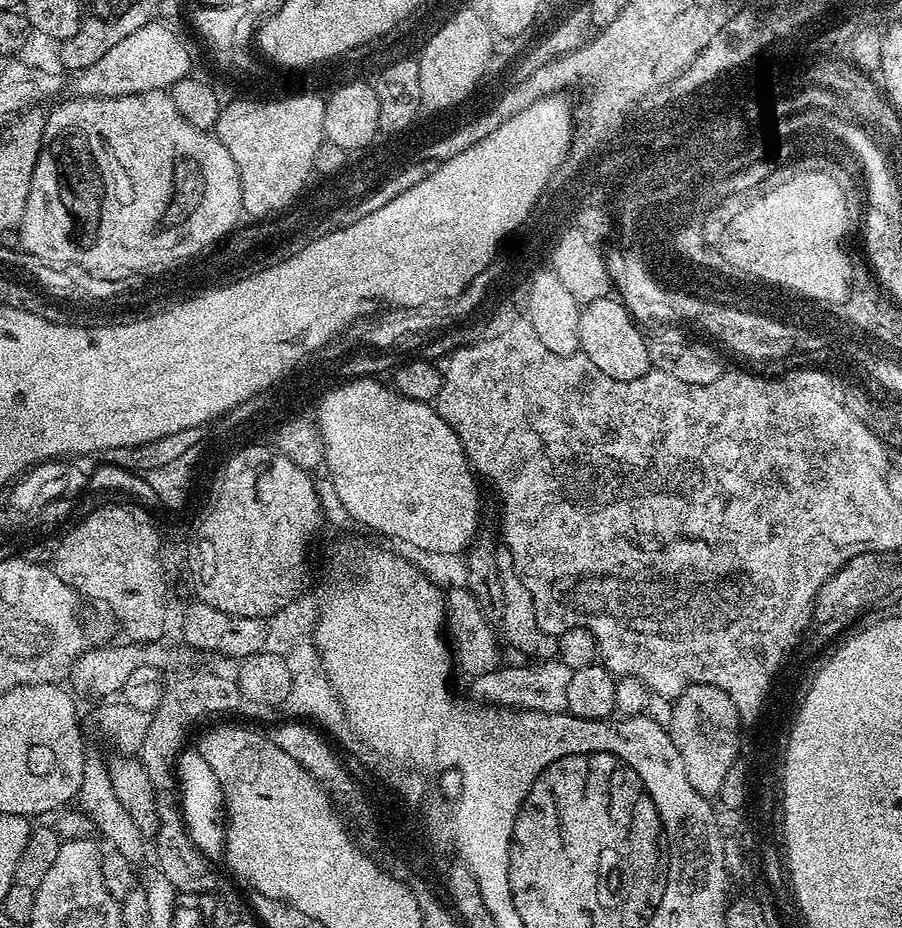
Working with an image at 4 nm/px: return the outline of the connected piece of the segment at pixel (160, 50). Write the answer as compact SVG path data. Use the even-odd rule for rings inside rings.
M159 19L152 20L146 26L134 30L127 38L122 38L94 66L86 66L86 70L75 73L76 96L129 96L143 92L168 90L174 82L189 75L193 71L192 56L180 36L167 23Z

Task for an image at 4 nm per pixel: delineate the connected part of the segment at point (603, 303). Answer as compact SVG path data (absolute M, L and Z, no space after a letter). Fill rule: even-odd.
M611 295L603 296L601 300L595 300L589 304L583 305L580 310L580 352L602 370L602 374L610 374L610 378L619 380L633 380L642 378L650 370L648 362L648 341L645 333L640 333L641 325L633 319L628 309L624 307L619 299Z

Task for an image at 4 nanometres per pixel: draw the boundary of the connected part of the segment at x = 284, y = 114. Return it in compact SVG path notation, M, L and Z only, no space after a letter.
M305 91L299 95L297 100L284 100L284 104L232 104L223 111L220 134L216 139L222 142L222 146L228 144L226 150L230 150L234 166L244 171L245 205L248 210L273 212L280 204L290 202L292 192L300 188L300 180L306 179L308 156L318 154L324 137L326 100L323 95L311 96Z

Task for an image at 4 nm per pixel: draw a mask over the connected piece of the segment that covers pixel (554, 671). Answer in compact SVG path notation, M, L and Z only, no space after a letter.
M558 658L546 661L528 662L526 666L501 667L490 673L475 677L472 683L472 694L478 699L475 701L483 702L492 706L509 708L512 710L536 711L544 713L558 713L567 711L567 687L570 686L572 668L566 666Z

